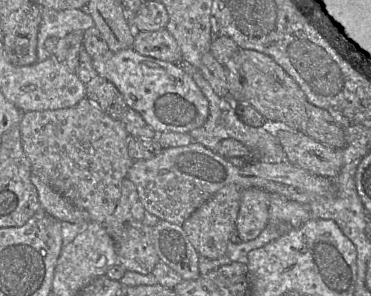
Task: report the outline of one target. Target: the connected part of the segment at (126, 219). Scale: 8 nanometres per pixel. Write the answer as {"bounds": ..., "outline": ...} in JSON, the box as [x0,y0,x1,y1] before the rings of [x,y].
{"bounds":[103,177,145,243],"outline":[[[125,177],[121,184],[121,196],[114,212],[106,219],[103,226],[117,243],[131,224],[144,221],[145,209],[142,206],[135,184]]]}

